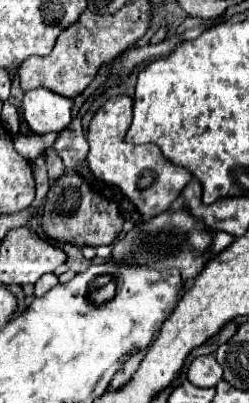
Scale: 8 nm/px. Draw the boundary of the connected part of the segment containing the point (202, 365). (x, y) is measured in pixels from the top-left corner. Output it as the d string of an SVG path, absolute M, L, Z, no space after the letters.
M214 355L196 357L190 363L188 373L186 373L186 379L190 379L190 383L196 387L216 387L218 381L222 379L222 367L218 365Z

